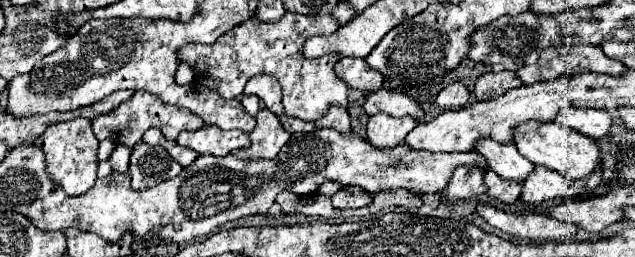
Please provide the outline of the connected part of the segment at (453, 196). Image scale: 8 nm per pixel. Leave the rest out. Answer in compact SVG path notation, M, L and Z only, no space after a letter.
M460 165L454 171L454 175L448 183L448 189L444 193L450 201L458 201L458 199L484 195L486 191L488 191L488 187L484 185L484 169L474 167L474 165Z

